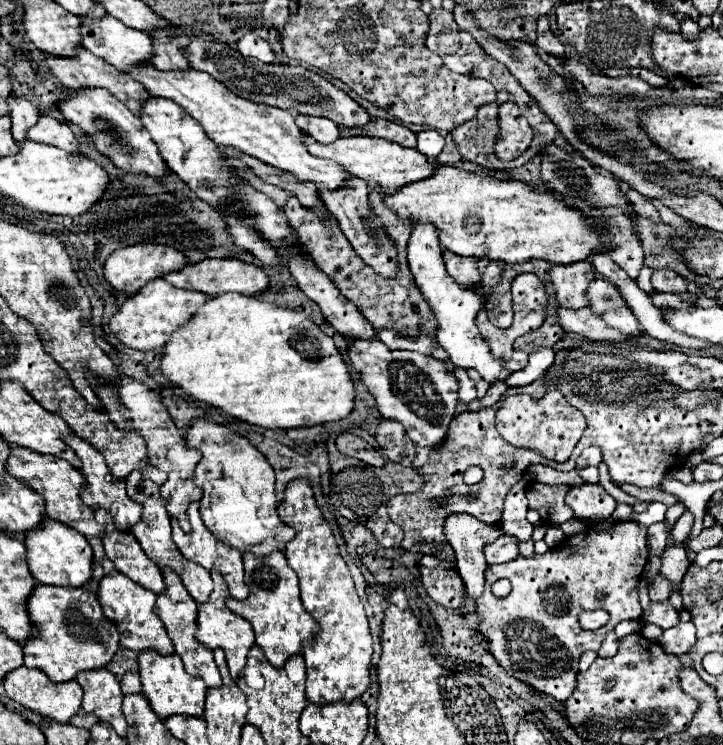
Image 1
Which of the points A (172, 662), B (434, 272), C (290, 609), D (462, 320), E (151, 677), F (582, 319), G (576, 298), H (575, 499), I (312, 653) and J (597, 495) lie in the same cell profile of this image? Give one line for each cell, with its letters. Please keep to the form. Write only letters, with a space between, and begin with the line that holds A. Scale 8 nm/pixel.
A E
B D
C
F
G
H J
I

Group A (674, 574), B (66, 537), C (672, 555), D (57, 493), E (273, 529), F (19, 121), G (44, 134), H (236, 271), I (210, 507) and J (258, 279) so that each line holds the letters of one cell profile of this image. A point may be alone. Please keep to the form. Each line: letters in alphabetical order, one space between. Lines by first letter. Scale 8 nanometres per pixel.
A C
B
D
E I
F
G
H J

